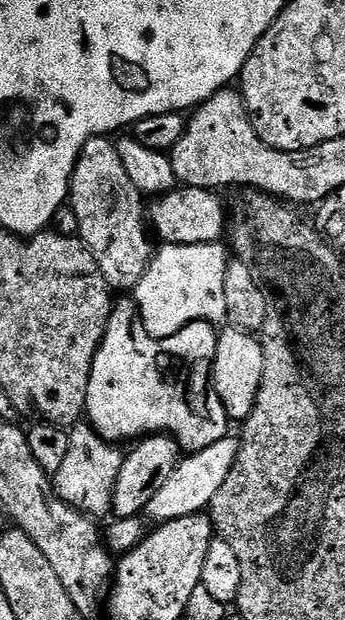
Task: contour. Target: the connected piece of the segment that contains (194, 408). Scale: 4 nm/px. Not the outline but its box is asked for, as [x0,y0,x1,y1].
[85,296,232,451]

